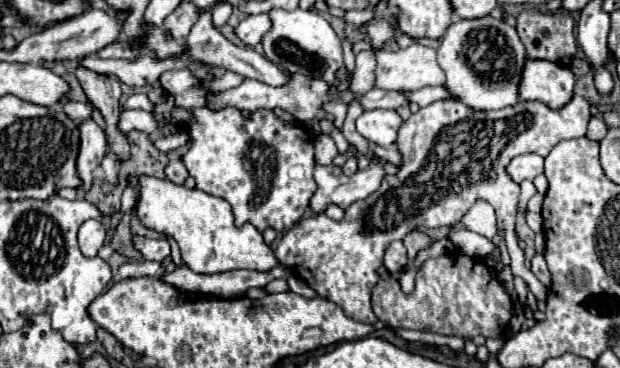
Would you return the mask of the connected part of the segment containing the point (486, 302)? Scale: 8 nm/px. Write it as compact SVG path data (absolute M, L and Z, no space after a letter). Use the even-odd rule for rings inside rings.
M461 251L427 259L417 273L413 293L403 293L399 279L379 281L371 293L373 313L379 321L395 329L415 329L441 335L461 335L471 339L475 335L501 337L507 329L513 303L497 281L495 273L481 261Z

